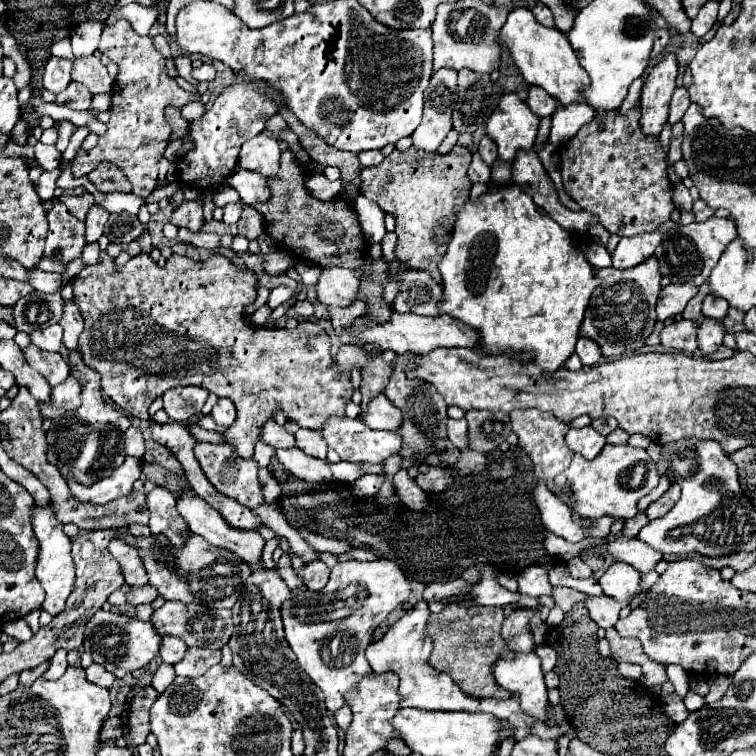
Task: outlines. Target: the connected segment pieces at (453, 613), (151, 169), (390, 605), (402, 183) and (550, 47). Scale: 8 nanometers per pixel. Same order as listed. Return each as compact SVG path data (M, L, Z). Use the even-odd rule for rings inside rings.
M447 604L439 614L431 612L425 630L433 640L429 666L433 666L437 672L447 672L465 694L475 698L509 698L511 694L507 694L507 690L503 690L495 678L491 678L491 662L499 656L511 654L501 638L503 616L503 608L467 608L459 604Z
M123 18L117 20L115 24L103 28L103 34L101 34L101 40L99 40L99 50L105 56L109 56L113 62L119 64L119 74L117 74L117 80L115 80L115 86L113 86L113 92L111 92L111 96L113 96L113 102L111 102L111 120L107 122L107 132L99 136L99 142L97 142L95 148L91 148L91 150L79 150L77 152L77 156L71 162L73 176L75 178L87 176L99 162L111 162L121 172L125 172L127 180L133 186L133 194L139 196L139 198L145 198L157 186L157 160L159 160L159 156L165 152L165 148L169 144L171 128L165 122L163 110L167 106L185 106L191 100L199 100L199 94L185 92L175 82L175 78L167 76L165 58L155 50L153 42L151 42L151 36L139 36L139 34L135 34L135 30L131 28L131 24L127 20L123 20Z
M345 560L337 562L331 568L329 582L323 590L315 594L347 594L349 602L361 602L357 610L351 612L351 616L339 618L339 620L327 620L327 622L313 622L313 620L303 620L297 616L293 606L301 606L303 602L313 602L313 604L325 604L327 600L323 596L309 596L309 598L291 598L283 602L281 606L281 618L283 626L287 632L287 644L297 656L299 666L311 676L311 680L323 690L325 694L325 704L331 712L339 710L345 706L345 692L351 690L351 686L359 684L361 678L375 674L371 666L367 664L363 650L371 642L373 630L393 612L397 606L401 606L409 594L411 586L401 568L393 560L375 560L375 562L361 562L361 560ZM353 584L353 590L349 590ZM351 646L353 646L353 656L351 656Z
M455 144L447 154L429 154L411 146L405 152L393 150L381 164L361 170L361 194L373 200L381 210L391 212L397 220L397 260L407 262L413 270L429 270L429 274L437 282L437 264L443 258L453 234L455 208L463 206L463 202L469 200L469 164L471 152L461 144Z
M513 8L507 16L505 26L497 34L497 42L509 50L515 66L529 84L543 86L561 104L583 102L583 98L579 98L575 90L579 88L579 82L587 82L587 72L579 66L577 54L571 50L571 44L561 30L543 28L543 24L535 20L529 8Z

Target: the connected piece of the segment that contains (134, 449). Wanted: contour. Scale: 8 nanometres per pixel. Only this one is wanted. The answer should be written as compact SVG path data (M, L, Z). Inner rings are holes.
M129 428L125 432L125 454L127 456L137 456L137 458L143 458L145 454L145 444L143 444L143 436L141 436L141 430L139 428Z

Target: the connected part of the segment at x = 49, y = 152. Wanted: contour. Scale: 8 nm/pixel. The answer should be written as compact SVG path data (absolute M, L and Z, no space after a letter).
M37 142L35 144L35 162L43 170L55 170L61 164L61 154L57 152L55 146L45 146L45 144Z

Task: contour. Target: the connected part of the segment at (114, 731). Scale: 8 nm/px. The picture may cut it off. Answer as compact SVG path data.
M107 718L103 728L101 728L101 736L99 740L105 742L109 738L119 738L123 734L123 728L121 728L121 718Z

